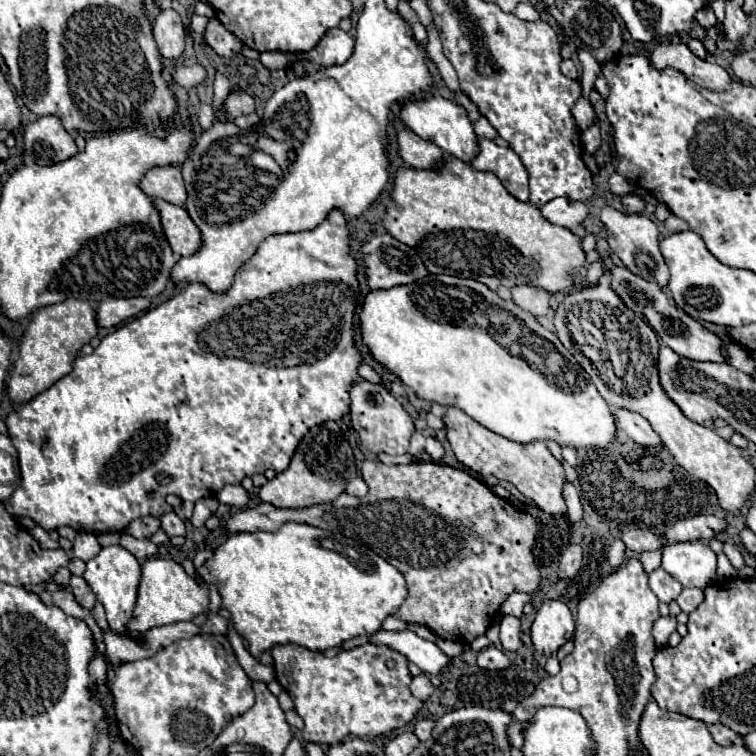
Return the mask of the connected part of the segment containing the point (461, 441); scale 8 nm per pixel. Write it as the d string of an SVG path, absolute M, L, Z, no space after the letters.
M449 407L445 417L445 429L447 439L451 443L451 449L455 457L469 469L481 473L481 475L493 475L501 481L513 483L525 497L535 501L535 505L545 513L567 513L567 505L561 497L561 487L565 483L565 471L563 465L551 455L545 441L531 441L531 443L517 443L511 439L505 439L475 419L471 419L467 413L463 413L457 407Z

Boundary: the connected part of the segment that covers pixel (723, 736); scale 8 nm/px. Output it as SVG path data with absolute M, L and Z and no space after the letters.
M717 723L717 725L709 725L709 733L713 735L715 743L717 743L717 745L723 745L723 747L741 741L739 735L737 735L735 731L731 731L729 727L725 727L725 725L721 725L721 723Z

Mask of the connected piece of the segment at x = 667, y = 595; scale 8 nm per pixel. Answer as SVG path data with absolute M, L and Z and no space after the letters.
M655 569L651 575L649 575L649 587L651 587L651 591L659 597L659 601L663 601L663 603L669 603L669 601L673 601L679 593L681 593L681 589L683 589L683 585L679 583L679 581L675 581L665 569Z

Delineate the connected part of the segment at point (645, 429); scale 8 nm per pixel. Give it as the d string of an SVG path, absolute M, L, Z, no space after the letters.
M617 409L615 411L615 419L617 419L617 427L621 431L625 431L639 445L651 447L651 445L659 445L661 443L659 435L651 429L649 421L639 417L639 413L631 413L629 409Z

